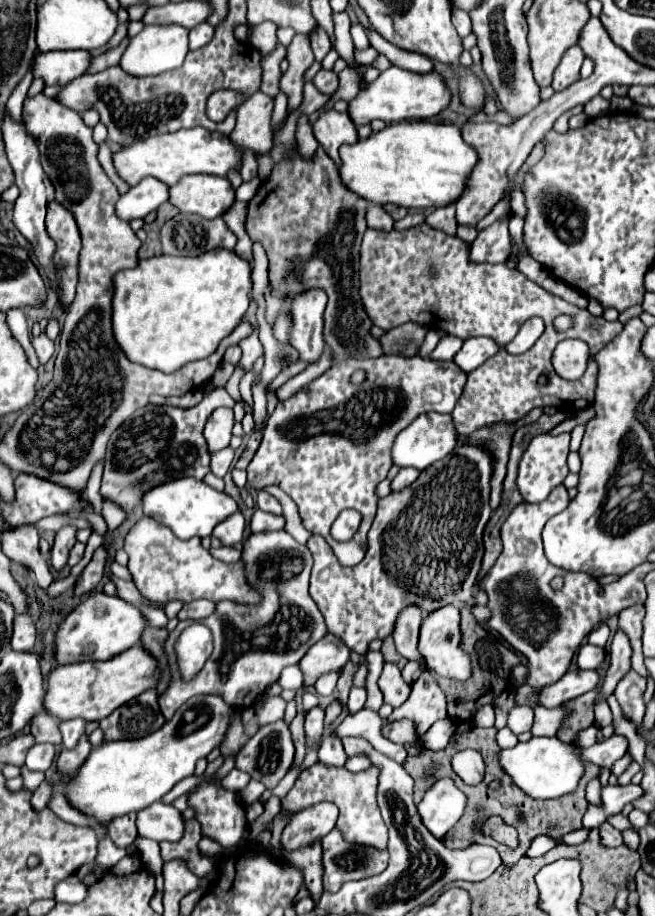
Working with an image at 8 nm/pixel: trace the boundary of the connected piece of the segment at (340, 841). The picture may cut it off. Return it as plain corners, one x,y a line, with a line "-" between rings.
333,828
323,836
323,864
323,888
333,892
343,882
381,874
389,864
389,850
349,842
343,838
339,828

